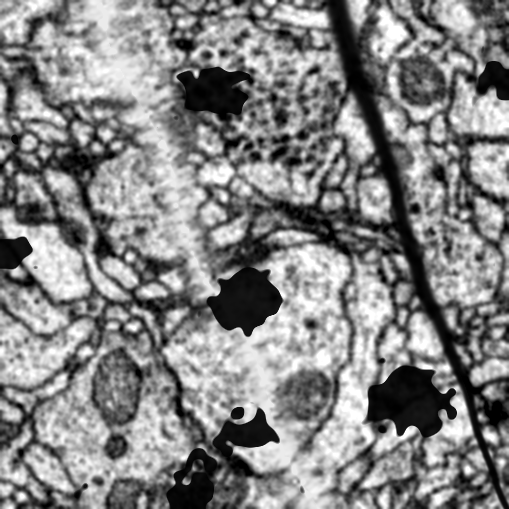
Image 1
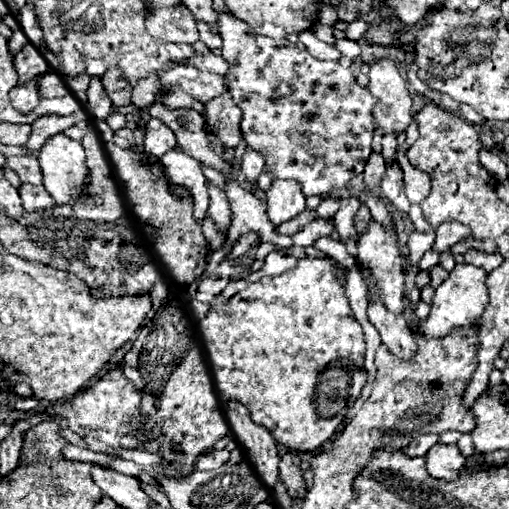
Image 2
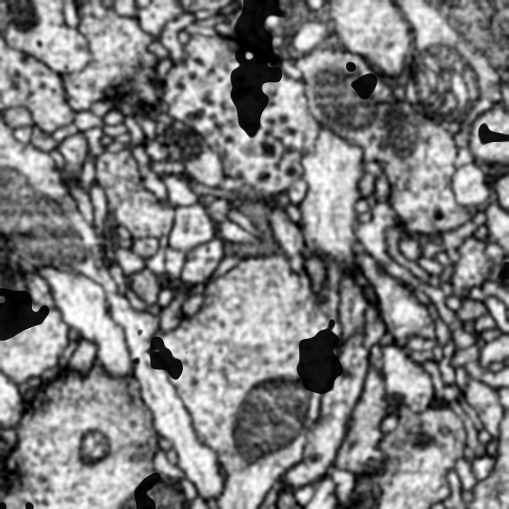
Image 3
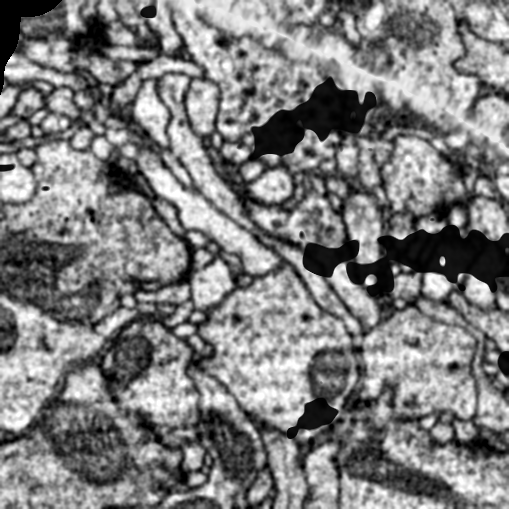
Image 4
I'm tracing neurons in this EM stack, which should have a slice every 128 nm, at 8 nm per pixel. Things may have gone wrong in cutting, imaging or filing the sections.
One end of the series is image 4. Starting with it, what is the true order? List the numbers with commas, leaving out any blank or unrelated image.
4, 2, 1, 3

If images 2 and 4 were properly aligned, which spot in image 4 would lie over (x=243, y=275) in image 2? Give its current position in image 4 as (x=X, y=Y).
(x=228, y=274)

